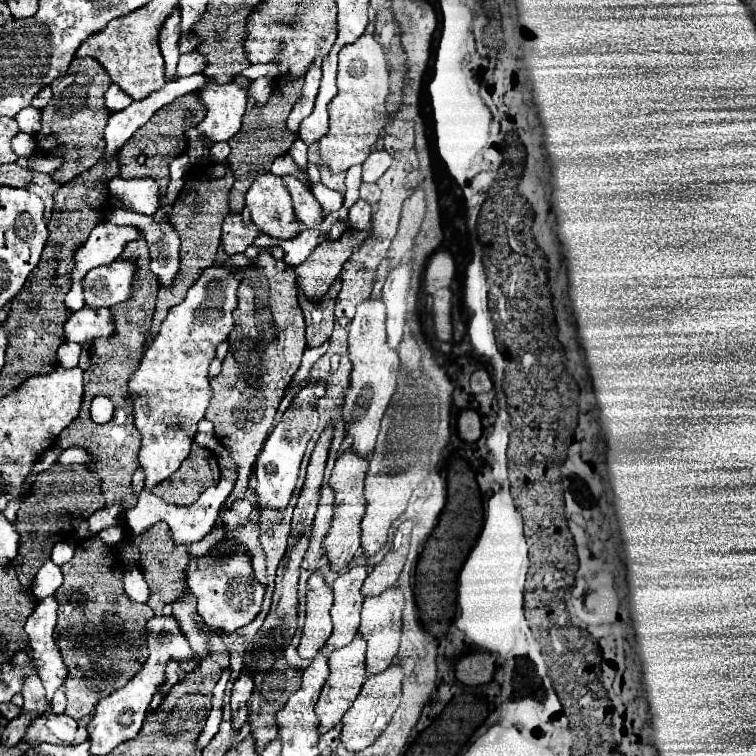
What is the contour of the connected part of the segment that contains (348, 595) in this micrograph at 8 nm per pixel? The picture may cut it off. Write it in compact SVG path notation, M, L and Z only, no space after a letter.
M353 566L349 572L341 574L333 582L333 606L331 606L331 620L333 620L333 632L329 640L325 642L323 650L333 652L337 648L347 646L359 628L359 608L363 602L361 596L361 584L367 578L365 566Z

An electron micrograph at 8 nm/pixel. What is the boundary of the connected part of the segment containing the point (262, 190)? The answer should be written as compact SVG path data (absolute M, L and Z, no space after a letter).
M271 172L257 176L245 194L245 206L251 212L251 222L259 226L263 234L279 240L297 236L299 220L283 178Z

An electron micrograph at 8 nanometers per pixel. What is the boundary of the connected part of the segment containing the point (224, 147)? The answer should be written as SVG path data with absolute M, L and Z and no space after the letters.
M215 142L211 146L211 160L213 162L223 162L229 154L229 144L227 142Z

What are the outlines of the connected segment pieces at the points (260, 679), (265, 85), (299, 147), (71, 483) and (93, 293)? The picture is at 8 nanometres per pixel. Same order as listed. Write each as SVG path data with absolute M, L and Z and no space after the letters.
M277 660L267 672L259 674L255 678L255 690L247 702L249 706L249 724L251 724L251 736L255 740L255 750L261 752L271 740L277 738L277 724L275 724L275 712L281 710L287 702L287 698L299 688L301 684L301 672L297 668L287 668L283 660Z
M262 77L254 80L251 84L251 88L248 90L248 98L253 96L255 100L255 106L261 106L267 102L267 96L271 94L275 81L271 78Z
M297 138L297 140L293 142L289 154L295 158L295 162L299 164L299 168L305 170L305 166L307 166L307 146L305 146L305 142L303 142L301 138Z
M53 464L49 470L45 470L37 476L35 486L31 488L31 494L21 504L21 508L17 512L17 520L13 522L15 530L21 536L21 546L19 546L19 554L13 558L11 564L15 568L15 574L17 574L23 590L29 590L33 576L43 566L43 562L49 560L51 548L57 542L63 542L73 536L73 534L69 534L69 532L73 532L71 516L77 514L77 516L87 518L89 514L93 514L99 508L101 508L99 480L87 468L83 468L79 464L71 464L71 466Z
M113 262L89 270L83 284L85 306L91 308L111 308L131 296L135 264L131 262Z

